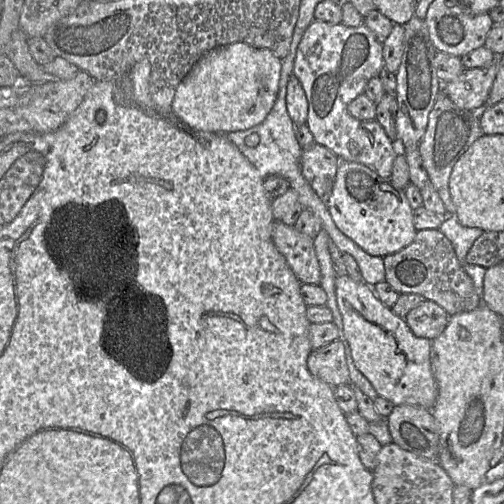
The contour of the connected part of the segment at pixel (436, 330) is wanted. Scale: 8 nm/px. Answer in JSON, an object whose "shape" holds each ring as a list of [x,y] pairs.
{"shape":[[[424,300],[417,307],[411,309],[404,319],[416,337],[433,341],[444,331],[449,317],[438,304],[431,300]]]}

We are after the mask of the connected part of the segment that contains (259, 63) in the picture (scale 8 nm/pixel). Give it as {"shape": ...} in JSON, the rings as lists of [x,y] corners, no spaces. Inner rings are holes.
{"shape":[[[244,42],[219,46],[206,52],[179,83],[172,102],[172,112],[196,130],[229,133],[247,130],[262,123],[271,111],[279,90],[282,59],[271,50],[255,48]]]}

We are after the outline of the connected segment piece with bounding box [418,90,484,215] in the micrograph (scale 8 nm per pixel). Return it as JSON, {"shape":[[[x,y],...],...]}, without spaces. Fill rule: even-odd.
{"shape":[[[441,90],[429,113],[427,128],[418,149],[428,178],[441,198],[447,215],[454,215],[456,211],[449,192],[449,178],[452,169],[464,152],[483,134],[479,122],[479,112],[459,108]]]}

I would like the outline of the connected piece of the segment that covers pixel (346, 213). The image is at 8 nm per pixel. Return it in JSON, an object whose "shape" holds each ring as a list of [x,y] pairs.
{"shape":[[[339,161],[332,193],[326,204],[338,229],[369,255],[384,257],[394,254],[411,244],[416,236],[413,209],[404,189],[397,188],[390,178],[381,178],[375,171],[361,163]]]}

